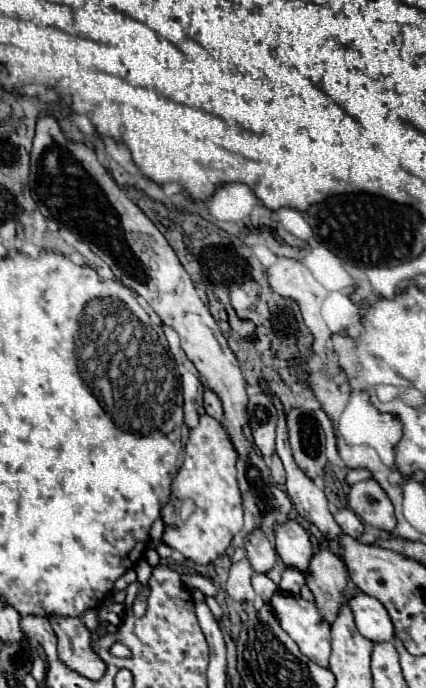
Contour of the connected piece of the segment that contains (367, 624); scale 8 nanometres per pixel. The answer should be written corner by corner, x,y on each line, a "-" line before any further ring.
366,593
354,595
350,599
350,609
354,613
354,621
358,631
370,639
370,641
392,641
394,637
394,627
388,617
388,611
384,605

